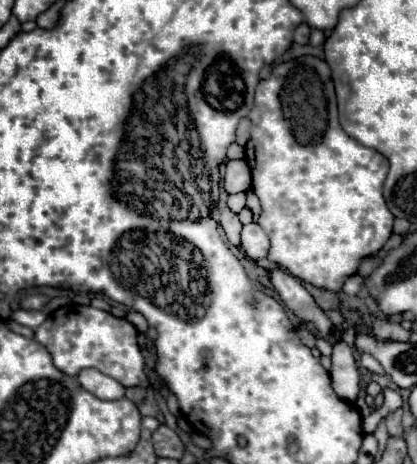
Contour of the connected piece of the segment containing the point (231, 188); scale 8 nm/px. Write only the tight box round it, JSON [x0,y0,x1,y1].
[223,159,251,195]

